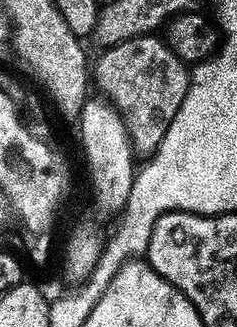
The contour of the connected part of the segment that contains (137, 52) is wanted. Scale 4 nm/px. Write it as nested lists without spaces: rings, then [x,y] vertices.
[[[156,35],[140,36],[138,40],[116,44],[95,64],[96,81],[98,78],[106,92],[104,95],[125,119],[129,138],[133,141],[133,155],[141,162],[152,160],[161,149],[167,130],[171,130],[175,118],[181,113],[191,79],[185,61],[175,55],[164,39],[157,39],[161,38]]]

